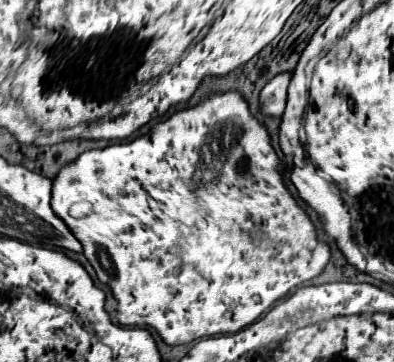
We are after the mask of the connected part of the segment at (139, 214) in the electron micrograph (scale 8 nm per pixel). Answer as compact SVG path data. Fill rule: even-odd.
M224 91L224 93L208 95L202 103L194 107L176 111L164 123L156 123L148 133L136 137L134 141L112 143L104 149L84 151L76 161L62 167L60 173L54 177L52 209L68 225L74 237L82 243L84 255L94 267L98 279L104 281L112 289L114 297L118 299L118 321L128 327L146 327L146 325L154 327L168 345L184 345L184 343L218 335L218 333L236 333L242 327L254 323L272 303L286 297L290 289L306 283L314 275L320 275L324 271L324 267L320 269L322 261L330 261L328 243L318 239L314 223L308 219L306 211L296 203L296 199L284 185L282 177L284 177L284 161L278 159L270 143L268 129L255 116L252 116L250 103L244 101L244 97L238 91ZM218 233L220 233L220 239L228 239L224 247L236 247L236 251L210 251L212 249L210 245L218 243L218 237L216 237Z

